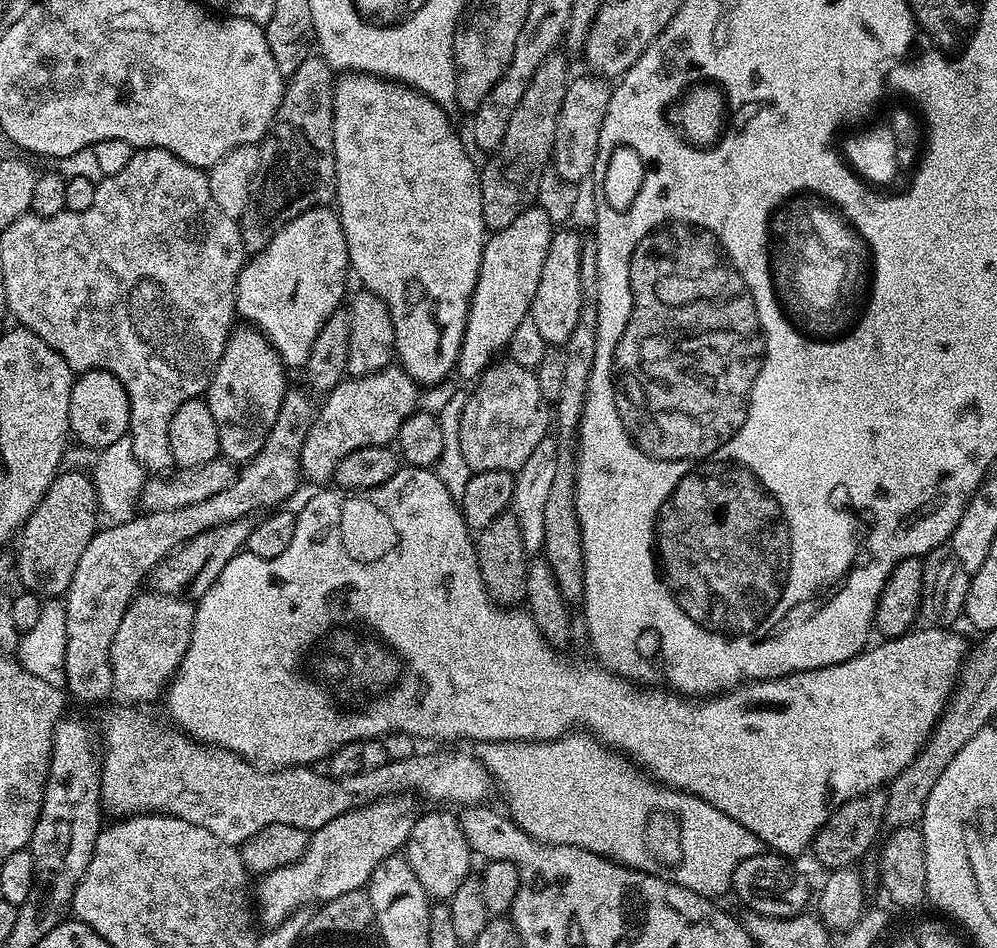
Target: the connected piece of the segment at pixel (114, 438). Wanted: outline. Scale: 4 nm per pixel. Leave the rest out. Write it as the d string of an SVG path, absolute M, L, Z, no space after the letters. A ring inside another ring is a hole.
M91 368L89 372L81 372L73 379L68 427L75 443L77 440L78 443L85 444L93 450L114 446L129 435L129 422L128 395L117 376L103 372L100 368Z

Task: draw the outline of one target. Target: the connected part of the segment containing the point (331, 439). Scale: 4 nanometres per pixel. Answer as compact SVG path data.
M399 366L345 378L333 392L323 397L324 405L315 409L310 434L306 434L306 442L302 442L300 471L303 479L320 484L316 486L327 485L335 477L338 462L342 462L346 454L354 454L354 450L362 450L366 446L391 445L402 422L417 411L419 391L416 381Z

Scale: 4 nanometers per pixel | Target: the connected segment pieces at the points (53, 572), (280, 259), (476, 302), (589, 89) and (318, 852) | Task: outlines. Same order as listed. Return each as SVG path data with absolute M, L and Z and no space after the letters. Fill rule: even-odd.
M57 472L54 482L46 490L46 494L38 502L38 506L30 514L22 531L19 533L20 553L14 556L14 572L25 589L36 593L41 598L60 598L65 595L74 578L74 570L78 567L78 561L82 559L82 553L86 546L90 546L90 538L98 530L96 516L100 512L100 503L96 497L96 482L91 475L84 472Z
M317 206L306 210L282 230L278 230L271 242L245 263L236 287L236 311L240 318L246 319L243 321L264 333L275 346L284 365L289 369L300 370L306 358L310 358L310 346L314 346L318 330L326 326L326 318L330 318L330 314L334 314L345 303L344 287L348 284L348 276L350 280L346 234L342 230L340 217L331 207Z
M533 206L518 214L510 226L485 239L466 330L456 359L455 371L458 376L460 372L462 379L472 382L480 377L507 349L514 330L518 330L518 322L529 319L534 290L538 290L538 278L542 278L542 265L546 263L546 250L550 250L553 231L551 218L539 206Z
M576 77L569 83L566 97L563 98L559 110L558 123L553 140L552 168L567 184L579 184L592 173L597 162L598 138L601 137L605 122L606 110L609 106L611 91L597 77Z
M408 794L385 796L382 800L375 800L365 807L355 808L345 816L326 822L326 826L315 829L309 835L308 845L302 858L298 858L290 866L267 872L259 877L260 885L257 888L255 885L254 888L254 904L258 909L259 923L261 920L265 929L277 928L287 916L307 909L309 907L307 904L316 906L325 900L338 898L338 894L350 894L350 890L364 888L373 870L380 865L382 854L389 851L388 836L407 837L410 817L413 815L411 799L413 800L413 797Z

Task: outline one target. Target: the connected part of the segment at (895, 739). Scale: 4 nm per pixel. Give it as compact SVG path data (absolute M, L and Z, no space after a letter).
M402 466L394 474L394 478L390 478L390 482L382 482L380 488L361 492L341 490L336 486L317 492L320 493L305 502L304 509L296 512L294 538L284 553L278 554L278 558L267 560L246 550L239 552L237 556L230 558L230 562L226 562L226 570L218 574L214 586L210 586L210 590L199 597L195 605L196 617L194 630L190 634L190 646L162 696L162 705L164 704L172 719L169 721L181 732L187 732L197 742L230 750L269 770L316 766L319 765L319 760L320 763L327 761L344 744L353 744L359 740L380 740L395 732L413 736L420 742L456 740L459 736L464 740L476 740L475 742L498 742L556 740L577 728L587 730L601 744L631 758L665 788L677 788L680 792L689 792L710 802L710 806L722 810L722 814L746 826L746 830L754 833L761 845L767 846L771 851L781 854L807 853L818 830L830 818L830 814L838 810L838 806L855 796L883 789L915 758L940 721L940 715L948 705L948 699L960 678L960 669L964 666L966 643L964 644L956 630L920 626L907 632L905 636L881 639L881 644L873 643L867 650L841 664L822 666L809 672L795 672L773 680L745 682L707 698L689 698L660 686L640 687L611 672L599 662L588 658L575 660L549 646L537 633L534 618L523 607L498 607L482 582L474 536L464 521L464 515L460 513L458 500L446 490L432 468Z

